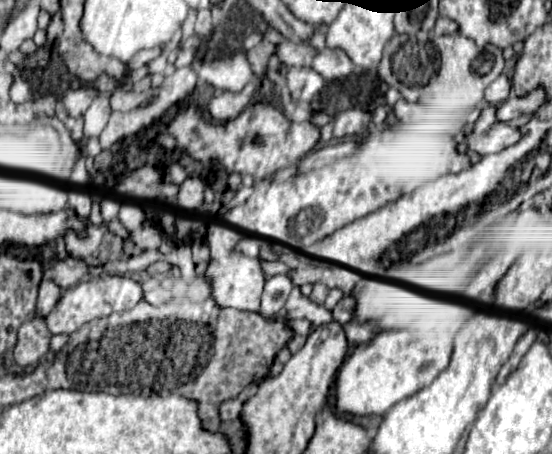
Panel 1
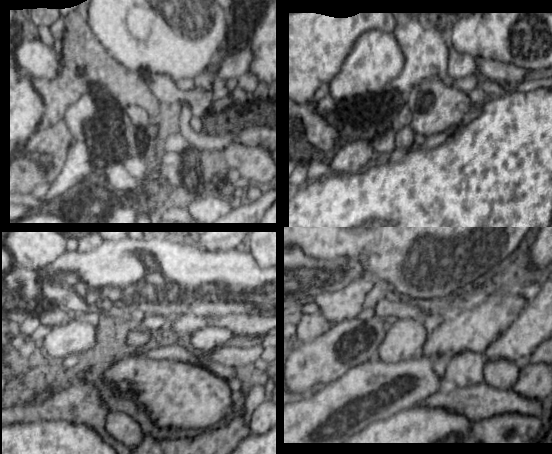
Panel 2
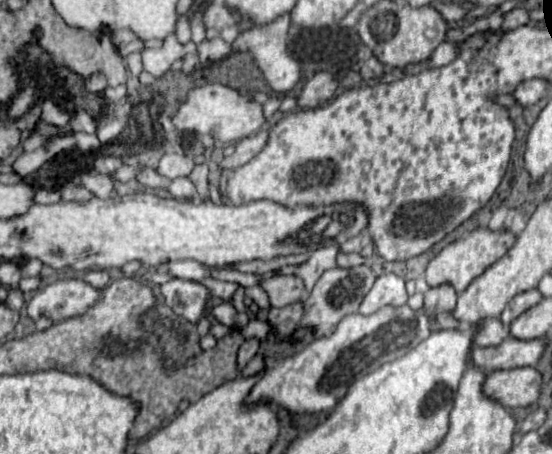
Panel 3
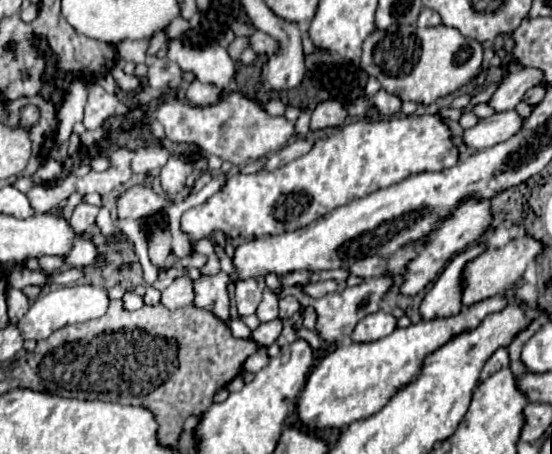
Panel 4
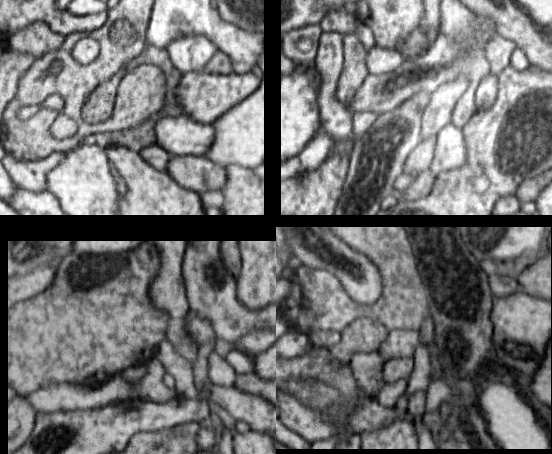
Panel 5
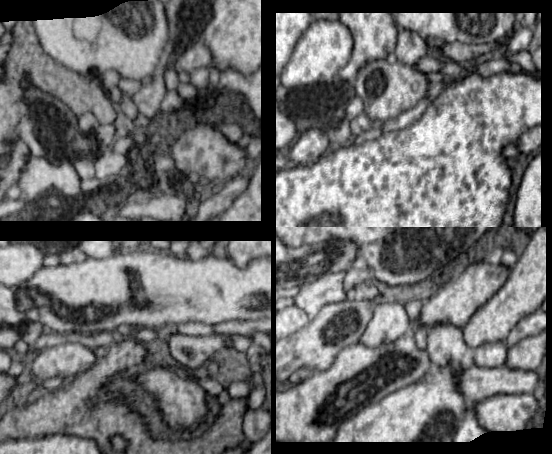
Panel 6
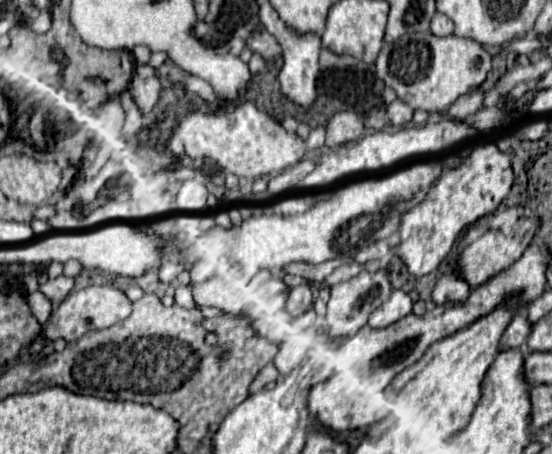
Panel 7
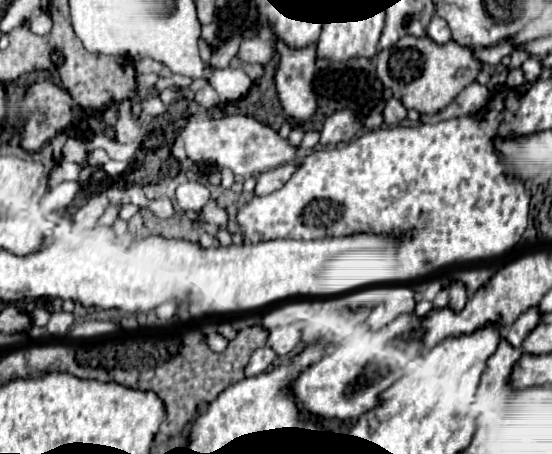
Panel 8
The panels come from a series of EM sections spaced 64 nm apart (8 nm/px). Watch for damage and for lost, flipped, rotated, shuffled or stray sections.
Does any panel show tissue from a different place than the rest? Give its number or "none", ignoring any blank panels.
5

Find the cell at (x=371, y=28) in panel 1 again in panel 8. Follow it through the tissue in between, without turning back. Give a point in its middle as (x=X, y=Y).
(x=354, y=30)

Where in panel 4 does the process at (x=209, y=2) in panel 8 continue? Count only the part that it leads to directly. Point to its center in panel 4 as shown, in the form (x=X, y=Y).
(x=189, y=6)

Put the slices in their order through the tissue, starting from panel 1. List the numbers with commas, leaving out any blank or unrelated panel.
1, 4, 7, 8, 3, 6, 2

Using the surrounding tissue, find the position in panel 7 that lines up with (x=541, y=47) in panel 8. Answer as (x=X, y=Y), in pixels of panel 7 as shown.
(x=542, y=45)

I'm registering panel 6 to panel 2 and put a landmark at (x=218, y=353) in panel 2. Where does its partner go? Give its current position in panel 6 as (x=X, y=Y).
(x=204, y=360)

